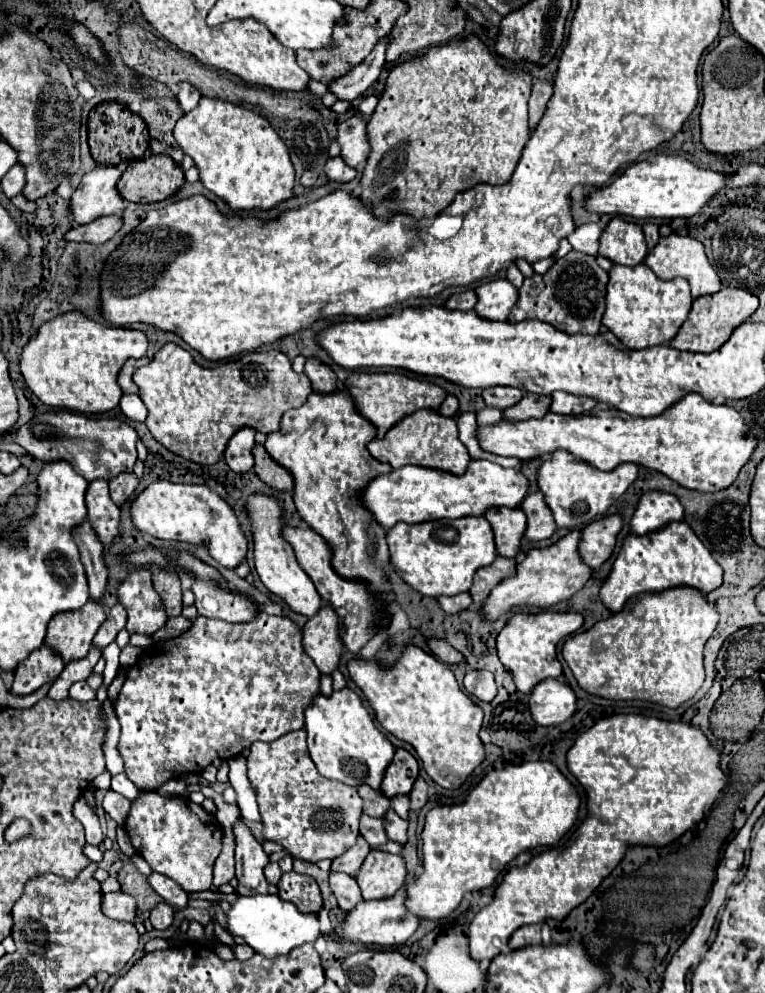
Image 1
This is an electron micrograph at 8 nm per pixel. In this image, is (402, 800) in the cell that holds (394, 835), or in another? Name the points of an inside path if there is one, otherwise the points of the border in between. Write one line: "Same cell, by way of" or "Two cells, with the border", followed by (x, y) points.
Two cells, with the border (390, 808), (392, 808), (392, 810), (395, 810), (396, 814), (400, 815), (400, 818), (408, 820)

